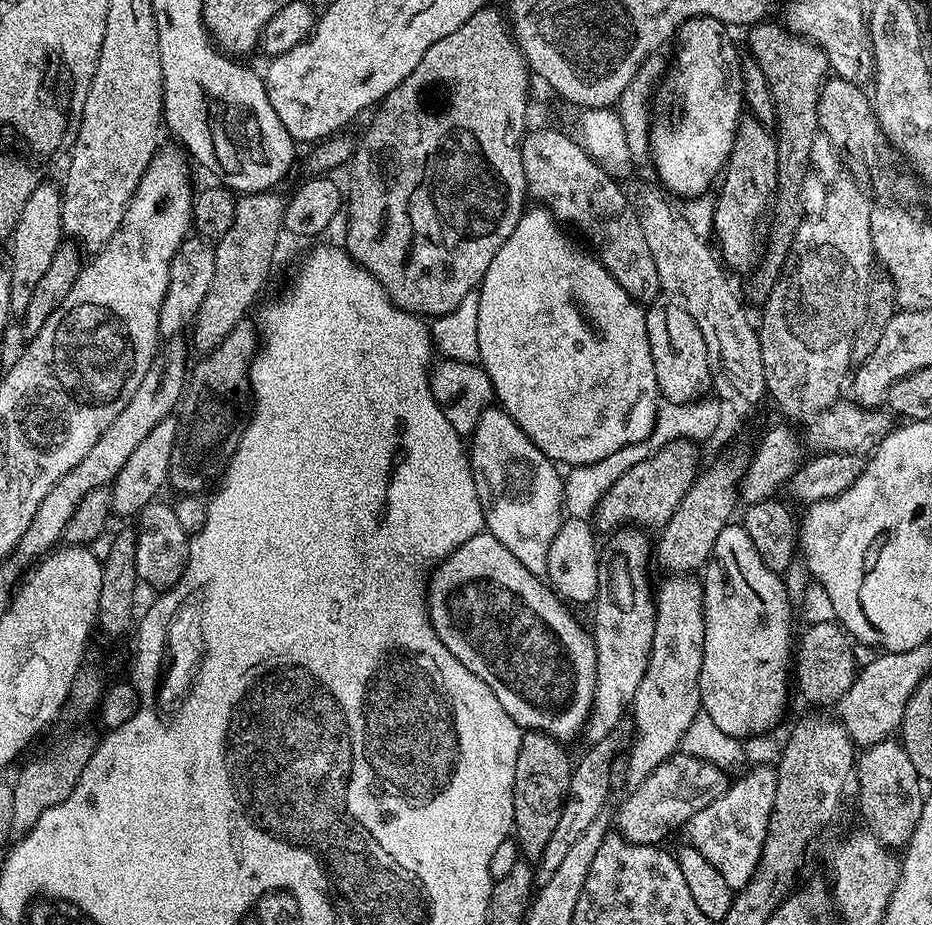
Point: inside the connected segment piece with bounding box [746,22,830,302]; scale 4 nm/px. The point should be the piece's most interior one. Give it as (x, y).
(796, 67)

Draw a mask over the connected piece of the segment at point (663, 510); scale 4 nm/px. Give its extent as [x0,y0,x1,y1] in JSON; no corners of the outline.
[594,440,696,534]

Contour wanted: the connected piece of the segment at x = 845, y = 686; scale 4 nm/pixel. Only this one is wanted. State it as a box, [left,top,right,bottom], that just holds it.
[794,619,858,705]

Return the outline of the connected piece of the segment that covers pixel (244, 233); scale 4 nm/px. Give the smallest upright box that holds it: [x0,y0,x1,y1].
[190,191,285,354]

